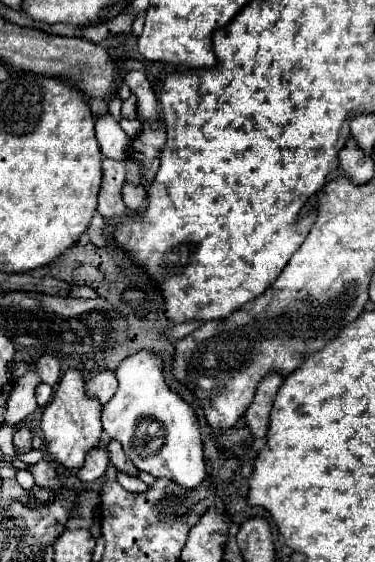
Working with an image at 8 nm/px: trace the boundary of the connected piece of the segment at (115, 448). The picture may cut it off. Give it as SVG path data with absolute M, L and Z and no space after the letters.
M109 440L107 442L107 452L109 452L109 458L111 458L111 462L117 466L117 470L121 470L121 472L129 472L129 474L137 474L137 468L131 464L131 460L123 454L123 448L121 448L121 444L117 442L117 440Z

